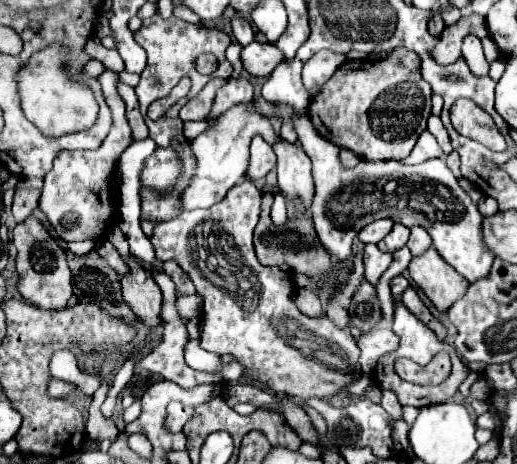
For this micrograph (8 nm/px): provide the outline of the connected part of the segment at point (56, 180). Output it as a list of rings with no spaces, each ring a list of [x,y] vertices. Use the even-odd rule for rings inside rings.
[[[104,70],[98,76],[98,82],[102,86],[106,104],[114,118],[110,134],[104,138],[98,150],[61,151],[54,160],[54,168],[44,178],[44,188],[40,196],[40,210],[46,214],[54,232],[64,242],[96,240],[100,234],[106,232],[102,228],[108,228],[108,226],[102,226],[102,224],[108,224],[106,220],[108,218],[114,220],[114,216],[118,214],[120,194],[118,194],[118,182],[116,182],[116,164],[120,160],[120,154],[134,142],[130,134],[132,132],[130,124],[126,120],[124,100],[120,100],[116,92],[118,76],[110,70]],[[112,176],[114,176],[114,184],[112,184]],[[112,196],[114,196],[114,204],[112,204]]]

